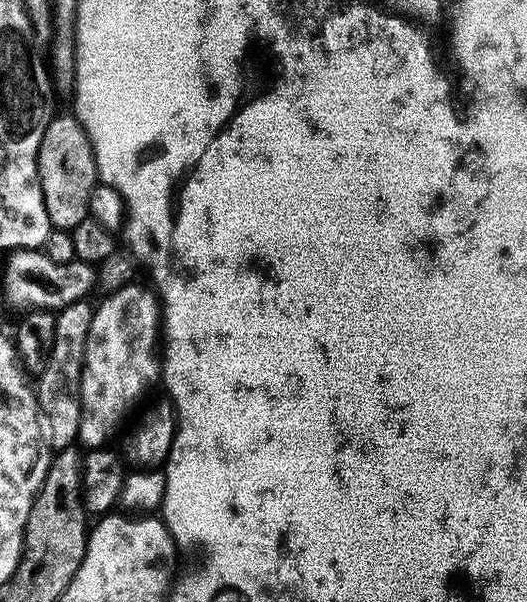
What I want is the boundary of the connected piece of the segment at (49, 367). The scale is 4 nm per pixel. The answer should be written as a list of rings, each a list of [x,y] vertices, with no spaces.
[[[86,300],[75,301],[69,307],[60,309],[54,314],[55,330],[49,363],[45,363],[45,371],[37,377],[41,441],[51,451],[70,449],[79,441],[79,428],[83,414],[83,404],[79,402],[79,388],[83,378],[85,343],[89,339],[93,312],[92,306],[89,307],[87,304]]]

